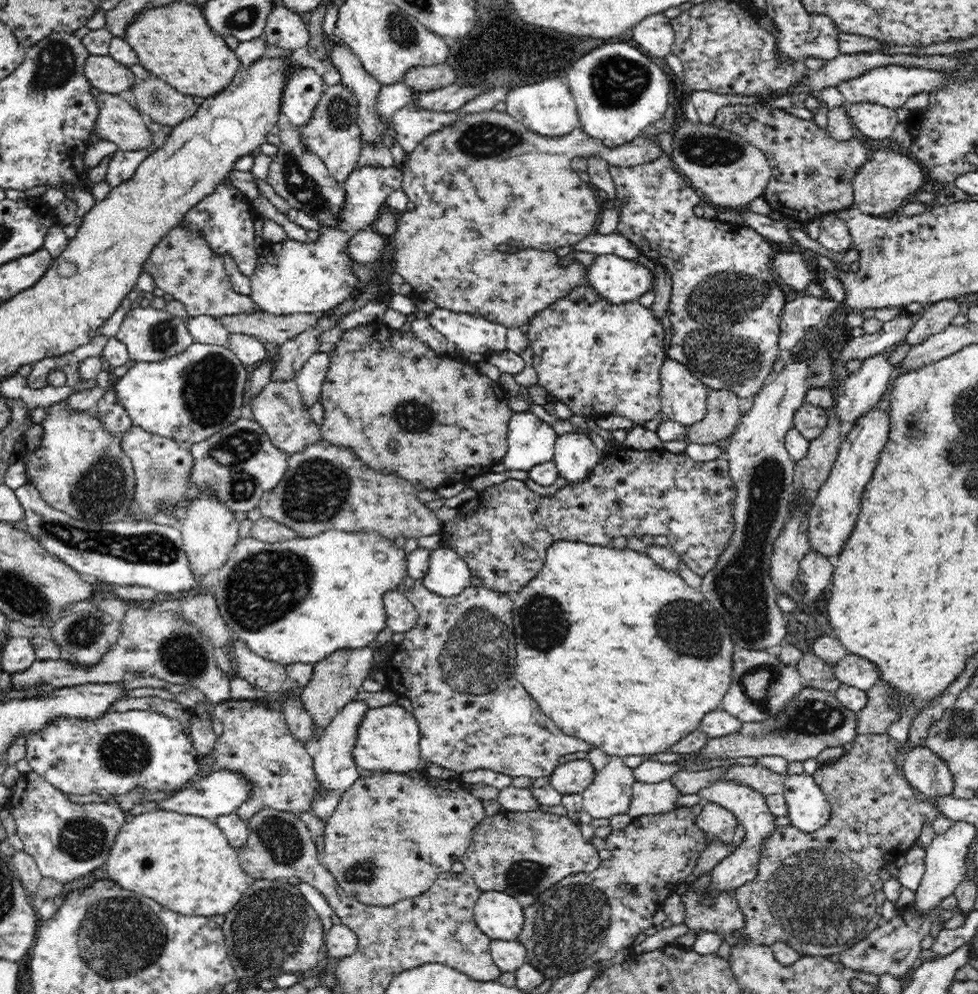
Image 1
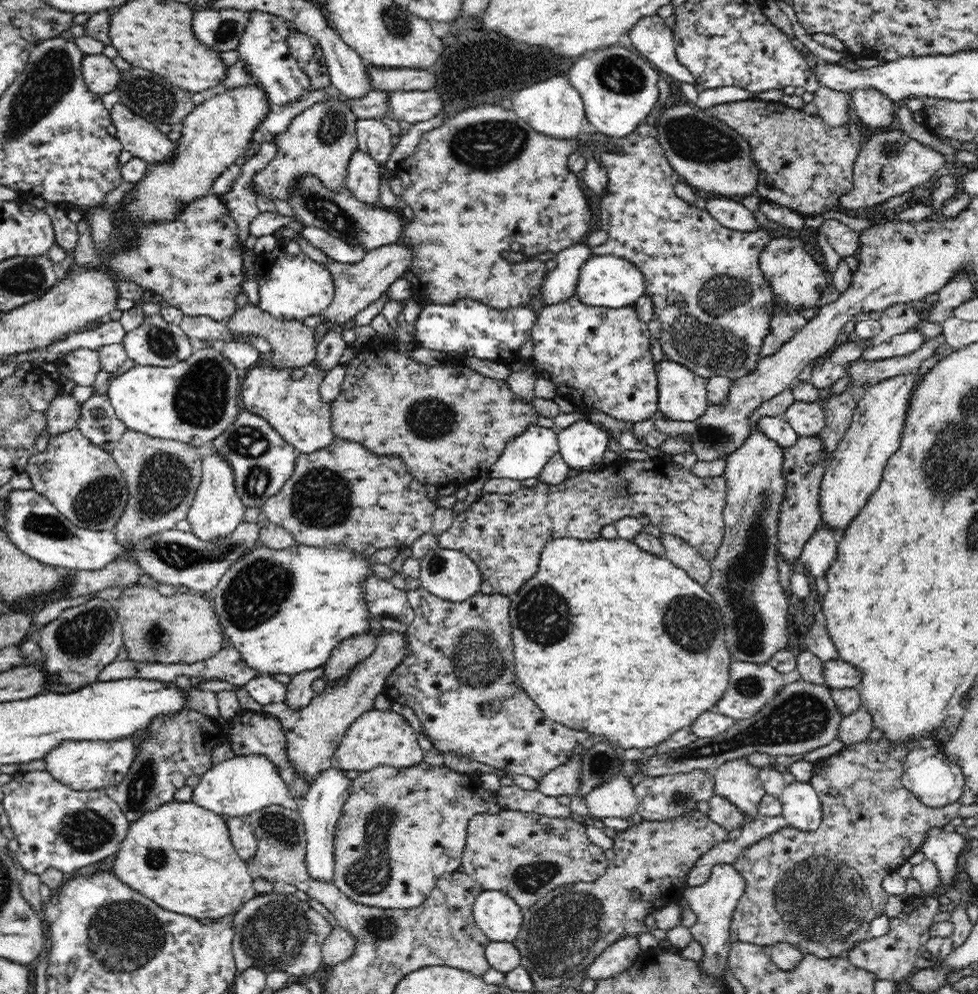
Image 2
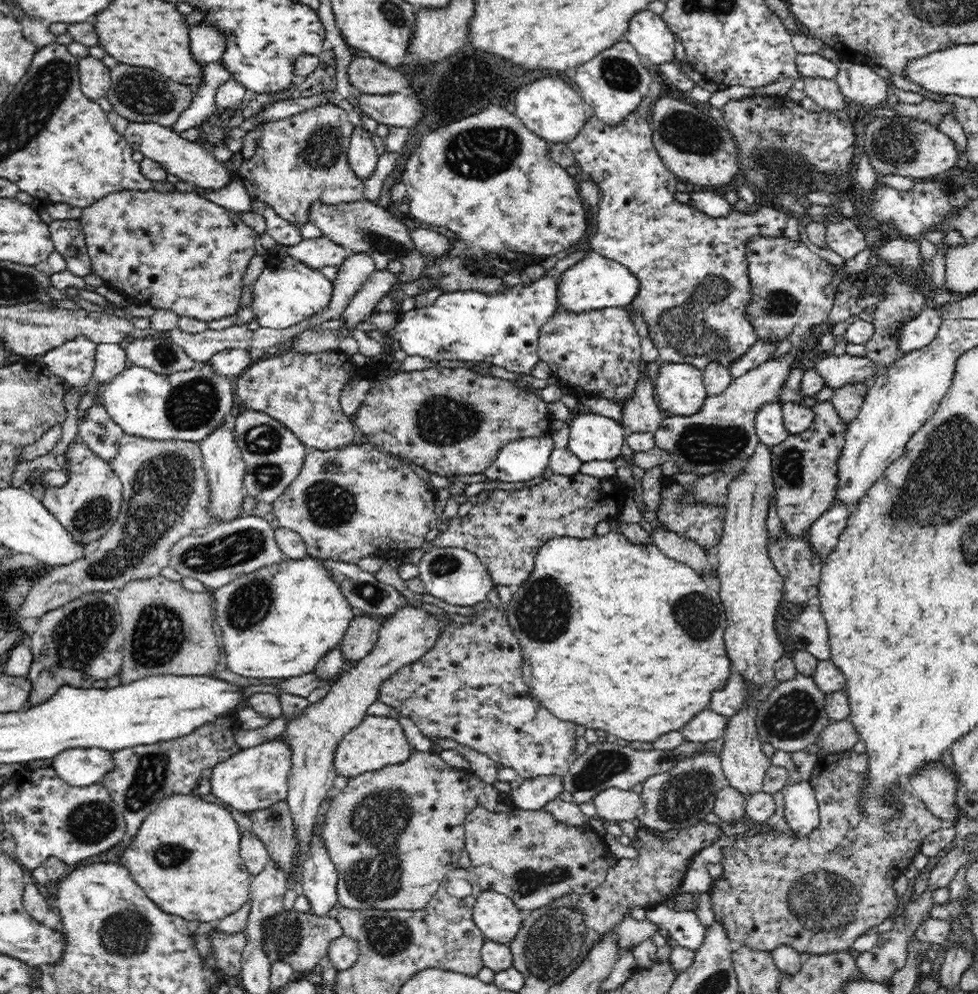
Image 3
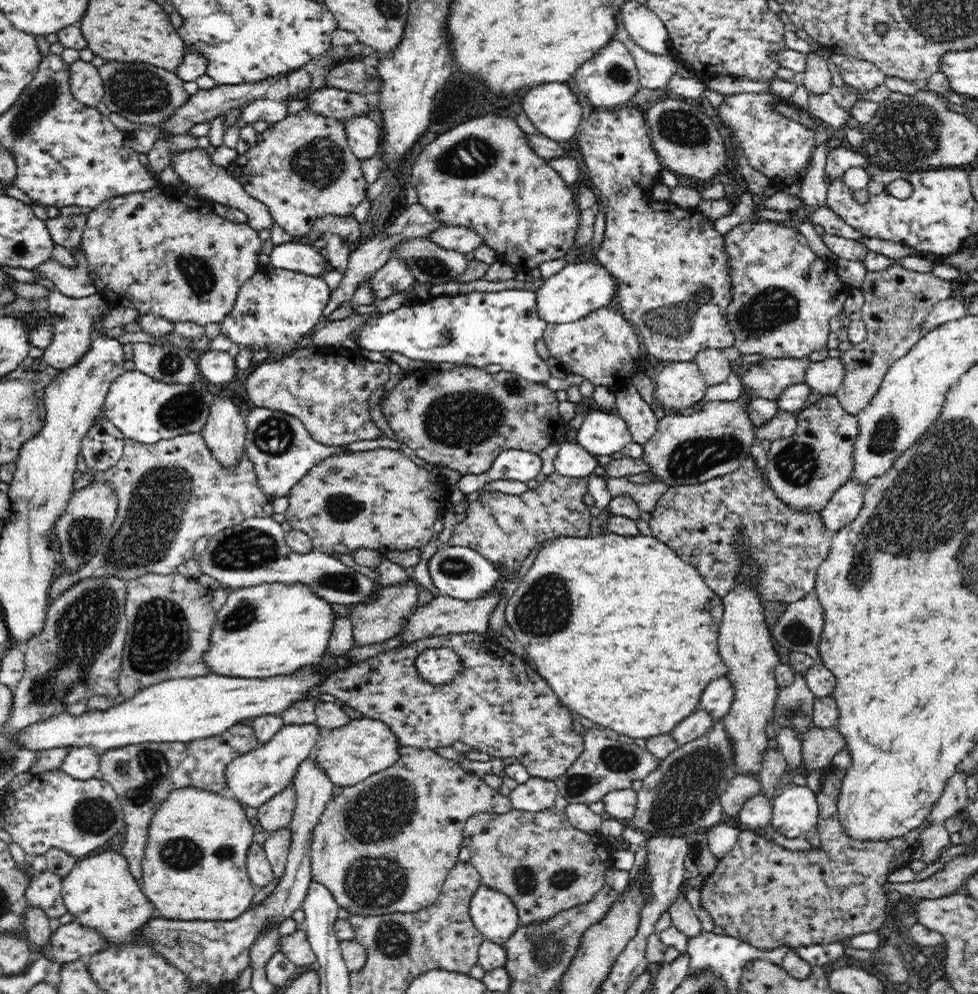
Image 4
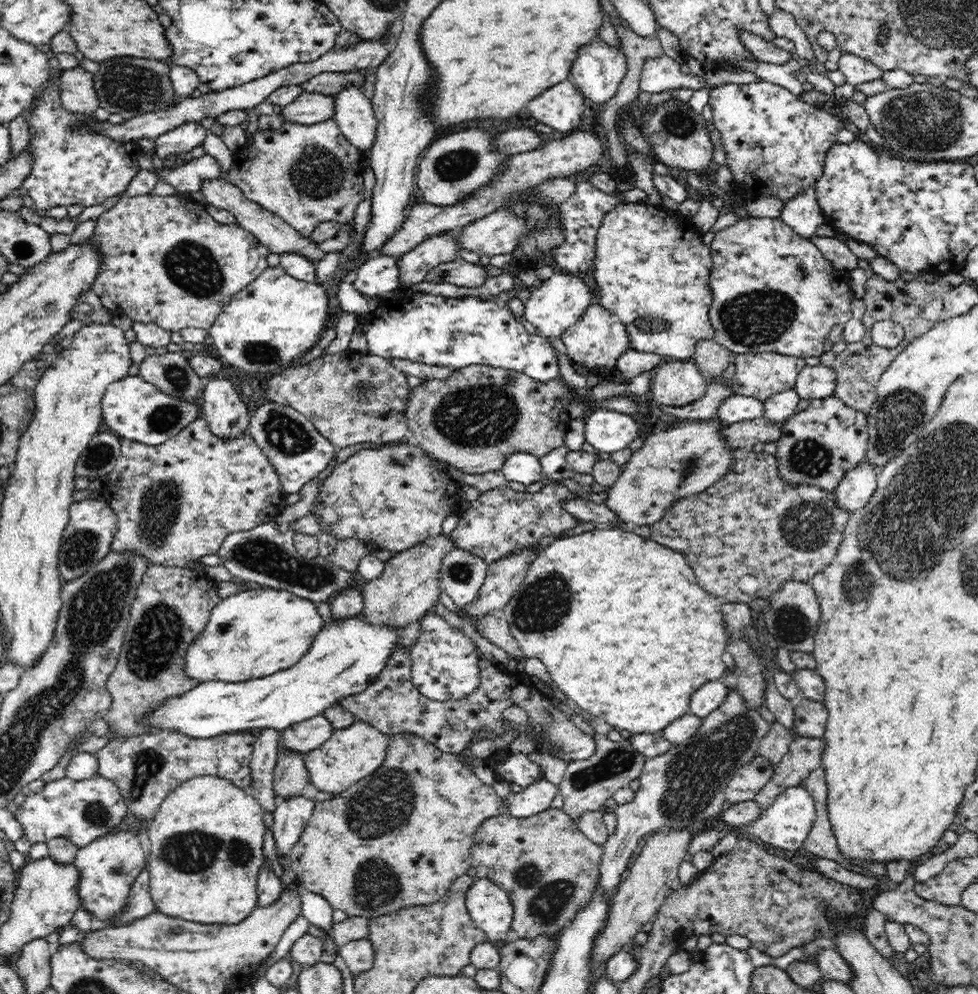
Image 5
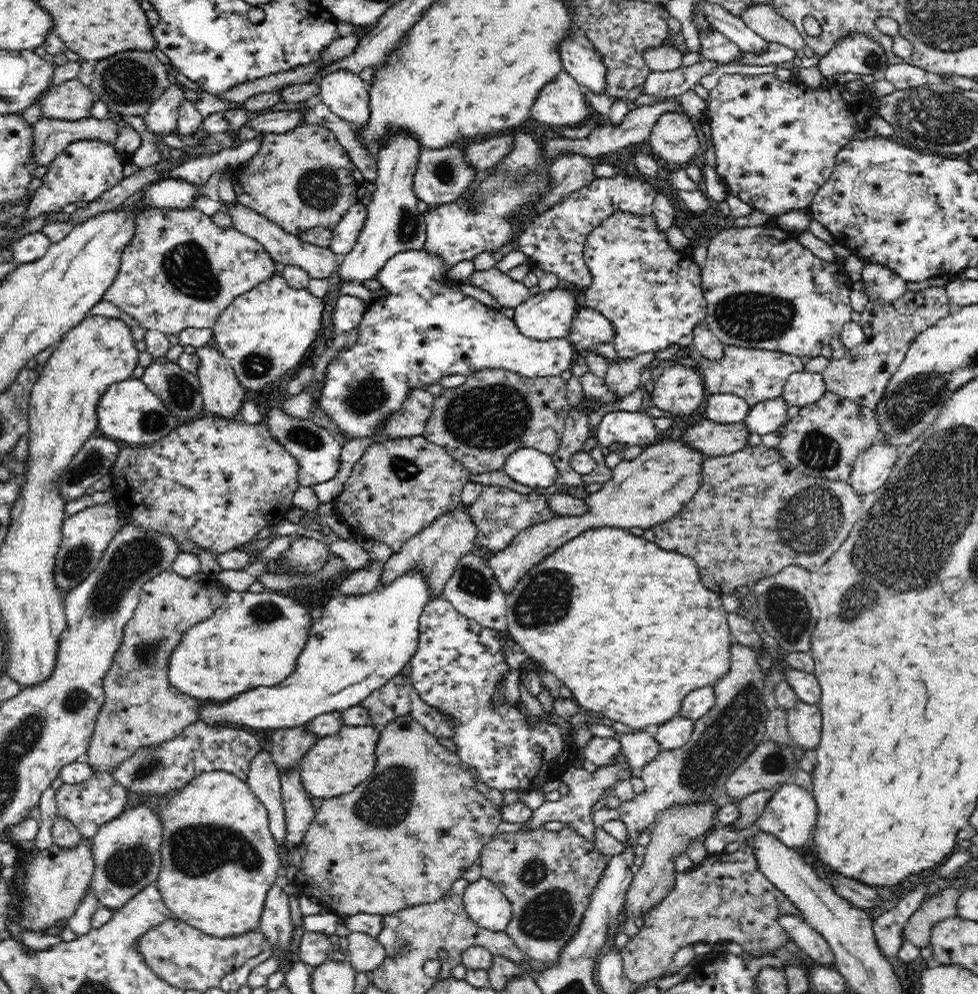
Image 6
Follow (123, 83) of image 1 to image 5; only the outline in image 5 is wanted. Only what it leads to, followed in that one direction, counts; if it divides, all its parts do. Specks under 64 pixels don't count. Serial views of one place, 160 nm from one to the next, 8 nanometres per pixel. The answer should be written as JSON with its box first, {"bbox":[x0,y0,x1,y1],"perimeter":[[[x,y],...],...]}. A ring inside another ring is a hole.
{"bbox":[59,66,99,115],"perimeter":[[[80,66],[62,70],[59,76],[59,95],[63,106],[76,114],[91,115],[99,107],[93,74]]]}

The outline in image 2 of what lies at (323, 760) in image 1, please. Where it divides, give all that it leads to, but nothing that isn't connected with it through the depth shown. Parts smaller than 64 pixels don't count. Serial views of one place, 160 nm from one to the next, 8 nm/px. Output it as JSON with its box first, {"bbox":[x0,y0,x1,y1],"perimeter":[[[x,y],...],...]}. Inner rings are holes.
{"bbox":[298,767,353,883],"perimeter":[[[330,767],[328,770],[316,774],[308,792],[299,800],[298,811],[301,814],[306,832],[306,860],[307,869],[312,879],[324,880],[324,883],[333,882],[334,861],[334,834],[337,821],[343,804],[348,800],[353,781],[348,779],[342,771]]]}

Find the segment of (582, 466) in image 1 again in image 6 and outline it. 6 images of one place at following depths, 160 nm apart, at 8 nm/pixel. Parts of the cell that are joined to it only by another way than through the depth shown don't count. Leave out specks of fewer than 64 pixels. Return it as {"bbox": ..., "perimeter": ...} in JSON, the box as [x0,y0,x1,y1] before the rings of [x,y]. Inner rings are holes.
{"bbox":[595,412,658,451],"perimeter":[[[610,412],[599,422],[595,438],[603,451],[612,444],[643,447],[658,440],[658,429],[645,412]]]}

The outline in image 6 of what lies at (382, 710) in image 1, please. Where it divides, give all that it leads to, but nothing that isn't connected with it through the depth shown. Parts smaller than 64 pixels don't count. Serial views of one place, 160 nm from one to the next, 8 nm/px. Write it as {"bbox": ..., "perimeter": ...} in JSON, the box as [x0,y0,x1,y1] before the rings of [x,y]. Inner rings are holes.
{"bbox":[299,724,380,798],"perimeter":[[[344,724],[333,735],[320,737],[316,744],[303,754],[299,762],[301,783],[312,798],[332,798],[348,794],[368,775],[373,773],[376,764],[375,748],[380,733],[379,728],[368,726],[348,726]]]}

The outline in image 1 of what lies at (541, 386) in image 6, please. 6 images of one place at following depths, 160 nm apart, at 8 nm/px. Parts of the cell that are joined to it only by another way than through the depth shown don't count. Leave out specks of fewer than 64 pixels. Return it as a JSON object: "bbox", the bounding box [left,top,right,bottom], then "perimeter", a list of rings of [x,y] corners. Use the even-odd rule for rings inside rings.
{"bbox":[320,321,515,491],"perimeter":[[[382,321],[367,323],[360,326],[360,328],[346,329],[346,334],[342,336],[342,340],[330,352],[329,370],[321,387],[320,403],[326,410],[324,412],[324,423],[320,426],[322,439],[332,443],[332,445],[352,449],[356,456],[360,458],[360,461],[368,465],[368,468],[374,469],[382,475],[394,475],[398,479],[404,479],[410,482],[417,491],[437,490],[451,480],[463,483],[467,479],[472,480],[479,475],[486,474],[507,453],[508,425],[515,413],[507,404],[509,396],[506,390],[503,389],[499,381],[470,370],[469,364],[462,364],[461,358],[457,360],[442,358],[442,356],[434,354],[430,348],[426,348],[426,344],[418,342],[418,340],[412,340],[412,338],[414,338],[412,332],[406,332],[402,336],[398,329],[392,329]]]}

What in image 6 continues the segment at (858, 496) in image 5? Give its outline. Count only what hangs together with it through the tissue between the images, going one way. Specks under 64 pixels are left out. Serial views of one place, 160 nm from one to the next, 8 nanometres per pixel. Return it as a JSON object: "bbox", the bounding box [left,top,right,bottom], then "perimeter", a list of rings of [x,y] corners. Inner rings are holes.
{"bbox":[848,438,901,496],"perimeter":[[[878,438],[856,458],[848,484],[857,496],[866,496],[884,485],[889,478],[901,448]]]}

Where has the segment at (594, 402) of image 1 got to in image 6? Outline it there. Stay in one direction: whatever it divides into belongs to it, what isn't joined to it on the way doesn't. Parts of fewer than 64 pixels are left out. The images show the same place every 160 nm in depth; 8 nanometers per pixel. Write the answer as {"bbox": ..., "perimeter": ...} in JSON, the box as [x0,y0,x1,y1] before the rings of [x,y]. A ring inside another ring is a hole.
{"bbox":[568,306,616,353],"perimeter":[[[585,306],[576,311],[568,340],[576,351],[595,353],[599,345],[616,340],[615,327],[600,311]]]}

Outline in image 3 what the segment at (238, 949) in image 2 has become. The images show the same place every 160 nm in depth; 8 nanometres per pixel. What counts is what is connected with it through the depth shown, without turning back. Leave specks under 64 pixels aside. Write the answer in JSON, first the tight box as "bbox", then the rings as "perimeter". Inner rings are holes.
{"bbox":[262,909,342,973],"perimeter":[[[283,909],[280,914],[266,918],[262,947],[264,947],[265,954],[271,963],[288,962],[292,969],[301,973],[322,965],[327,957],[330,942],[342,935],[342,925],[338,919],[328,917],[328,915],[316,916],[311,912],[298,913],[294,909],[291,911]]]}

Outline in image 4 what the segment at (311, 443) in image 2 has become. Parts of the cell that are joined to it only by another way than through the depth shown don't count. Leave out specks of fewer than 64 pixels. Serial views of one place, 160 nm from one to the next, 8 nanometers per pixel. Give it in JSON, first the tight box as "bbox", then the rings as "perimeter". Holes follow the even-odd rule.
{"bbox":[246,345,391,449],"perimeter":[[[311,345],[296,349],[280,362],[270,360],[270,364],[258,364],[258,370],[250,372],[246,380],[246,392],[254,407],[290,414],[304,423],[308,433],[320,444],[343,449],[358,440],[384,436],[372,420],[370,410],[378,392],[391,380],[387,364],[366,360],[360,349]]]}

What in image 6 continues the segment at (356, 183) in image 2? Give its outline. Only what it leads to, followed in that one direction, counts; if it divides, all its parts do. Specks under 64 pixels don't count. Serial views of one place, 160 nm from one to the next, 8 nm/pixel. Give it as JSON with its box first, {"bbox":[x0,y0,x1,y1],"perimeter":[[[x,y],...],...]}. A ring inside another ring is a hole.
{"bbox":[318,69,370,133],"perimeter":[[[340,69],[318,80],[322,100],[342,120],[352,125],[357,133],[370,118],[369,84],[360,75]]]}

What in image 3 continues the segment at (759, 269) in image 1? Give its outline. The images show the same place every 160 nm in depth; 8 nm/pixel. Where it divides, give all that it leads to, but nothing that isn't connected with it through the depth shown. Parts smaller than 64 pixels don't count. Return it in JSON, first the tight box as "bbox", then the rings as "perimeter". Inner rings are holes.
{"bbox":[567,111,800,371],"perimeter":[[[634,111],[619,124],[619,125],[606,125],[598,117],[590,116],[583,126],[583,129],[576,135],[576,138],[567,144],[572,150],[576,161],[580,165],[580,168],[584,172],[590,174],[591,180],[598,185],[601,192],[597,208],[598,214],[596,214],[596,224],[598,228],[596,233],[590,242],[590,250],[601,254],[604,258],[610,258],[628,267],[631,273],[635,275],[639,282],[638,294],[632,299],[630,306],[627,306],[631,314],[640,314],[642,320],[646,322],[646,326],[649,332],[649,337],[654,347],[658,349],[660,363],[683,363],[694,366],[700,371],[704,371],[708,368],[712,362],[719,362],[721,366],[730,368],[734,361],[740,360],[754,346],[754,343],[758,342],[756,337],[755,327],[752,326],[750,319],[746,317],[746,308],[751,301],[751,279],[748,278],[747,273],[747,251],[746,246],[750,244],[750,240],[754,237],[784,237],[790,240],[798,240],[800,238],[799,228],[800,222],[798,222],[797,215],[791,215],[789,212],[778,211],[772,207],[762,207],[754,214],[748,214],[740,211],[730,211],[728,216],[725,217],[711,217],[710,215],[699,211],[698,209],[687,205],[686,203],[680,203],[678,200],[674,200],[674,190],[676,190],[676,184],[680,179],[667,169],[664,161],[657,154],[656,148],[653,144],[653,130],[651,124],[648,124],[638,112]]]}

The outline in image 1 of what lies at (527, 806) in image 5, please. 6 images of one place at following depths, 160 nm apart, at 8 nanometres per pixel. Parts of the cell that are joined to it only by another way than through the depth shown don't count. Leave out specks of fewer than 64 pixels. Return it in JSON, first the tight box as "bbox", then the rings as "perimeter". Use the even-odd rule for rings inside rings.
{"bbox":[549,759,594,794],"perimeter":[[[575,759],[562,763],[549,776],[550,785],[560,794],[580,794],[593,781],[594,767],[588,759]]]}

